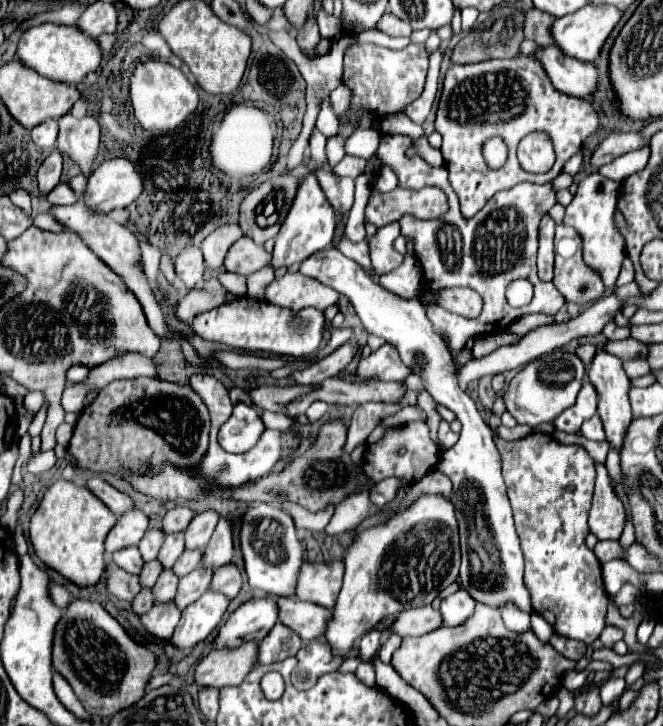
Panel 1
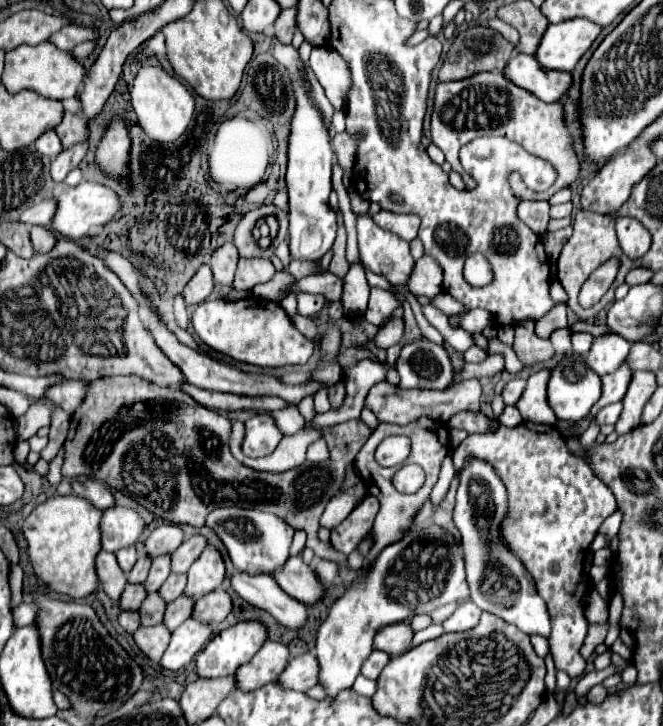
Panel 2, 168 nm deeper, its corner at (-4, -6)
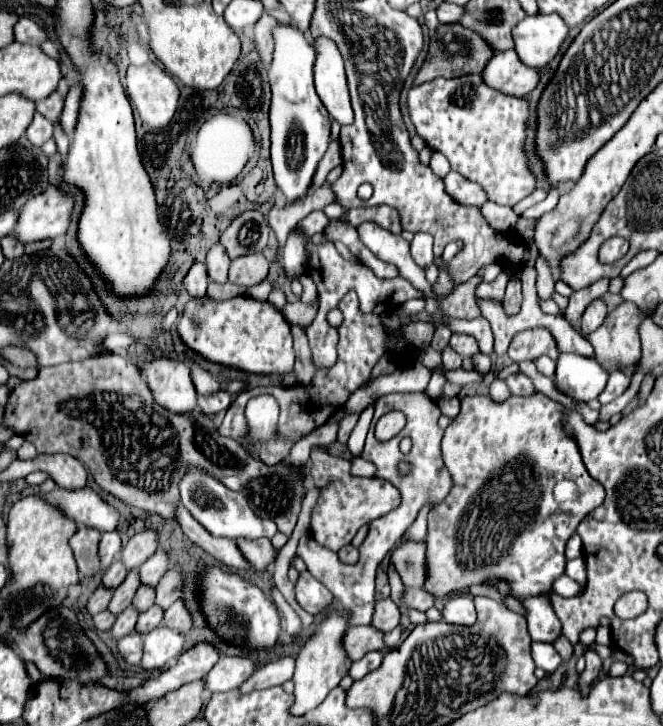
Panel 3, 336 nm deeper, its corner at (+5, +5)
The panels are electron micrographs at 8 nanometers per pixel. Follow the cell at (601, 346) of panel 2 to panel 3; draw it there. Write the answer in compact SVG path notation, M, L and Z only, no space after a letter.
M599 297L599 299L595 299L595 301L585 309L585 313L581 315L583 331L585 331L585 333L591 333L593 329L597 329L597 327L605 321L605 317L607 317L607 305L605 305L605 301Z

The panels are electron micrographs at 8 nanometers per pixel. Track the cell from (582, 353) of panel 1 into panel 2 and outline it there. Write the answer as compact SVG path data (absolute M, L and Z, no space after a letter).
M578 332L578 334L572 336L572 350L574 350L576 354L584 356L584 354L588 354L592 342L594 342L594 338L592 338L590 334L586 334L586 332Z

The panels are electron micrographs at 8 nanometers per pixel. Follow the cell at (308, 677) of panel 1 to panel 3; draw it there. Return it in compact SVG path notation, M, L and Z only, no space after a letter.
M283 657L273 663L267 663L265 667L259 667L241 687L239 693L251 693L257 689L269 689L275 685L283 685L293 677L295 669L295 659L293 657Z

